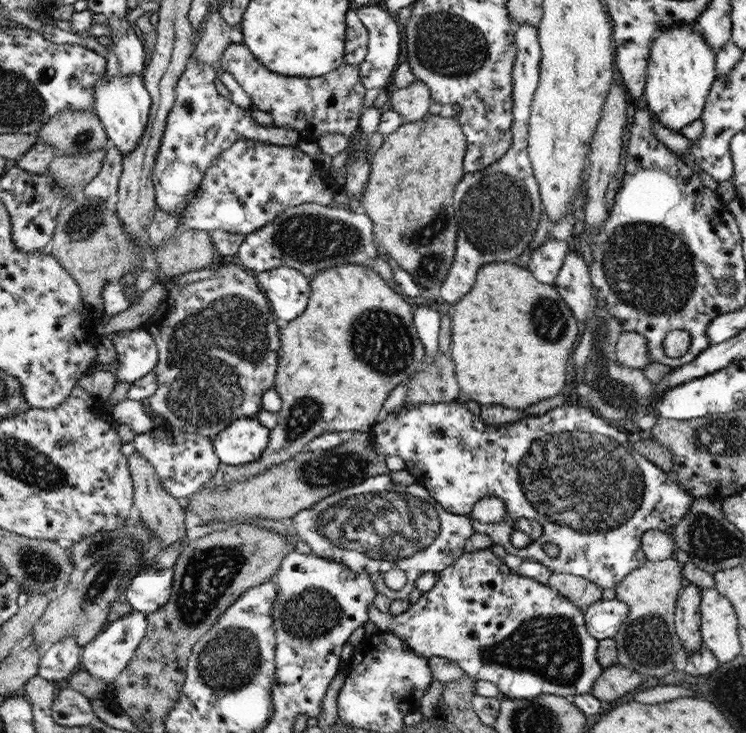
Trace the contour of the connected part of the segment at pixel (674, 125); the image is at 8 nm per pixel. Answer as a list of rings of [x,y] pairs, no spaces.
[[[676,23],[662,29],[650,45],[644,100],[662,125],[679,132],[700,118],[710,87],[716,80],[716,55],[694,23]]]

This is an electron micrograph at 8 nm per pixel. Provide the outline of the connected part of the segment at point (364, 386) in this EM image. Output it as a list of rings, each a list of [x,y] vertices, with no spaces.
[[[360,264],[326,268],[310,278],[310,288],[307,310],[298,319],[291,320],[282,331],[284,352],[280,356],[275,388],[281,397],[281,410],[278,424],[272,428],[267,450],[259,460],[244,466],[221,463],[208,486],[229,486],[267,472],[268,468],[288,462],[306,450],[311,440],[324,433],[342,430],[372,433],[374,424],[383,416],[383,405],[390,392],[420,369],[424,346],[412,322],[414,309],[374,269]]]

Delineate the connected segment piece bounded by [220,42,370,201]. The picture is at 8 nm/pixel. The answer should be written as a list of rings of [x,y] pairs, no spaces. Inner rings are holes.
[[[242,42],[230,44],[220,59],[220,67],[222,72],[232,74],[237,80],[252,108],[270,114],[272,127],[296,130],[301,142],[316,143],[324,132],[336,132],[346,136],[349,140],[347,159],[350,162],[345,164],[346,183],[341,188],[350,199],[361,200],[370,176],[370,162],[366,155],[369,140],[361,128],[361,114],[364,109],[362,106],[367,88],[360,81],[358,65],[342,63],[322,76],[287,77],[268,69]]]

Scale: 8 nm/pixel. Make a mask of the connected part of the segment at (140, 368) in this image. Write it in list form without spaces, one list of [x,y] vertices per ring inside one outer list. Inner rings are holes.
[[[145,327],[120,334],[110,333],[106,337],[114,343],[118,353],[114,373],[117,382],[135,383],[157,366],[159,353]]]

